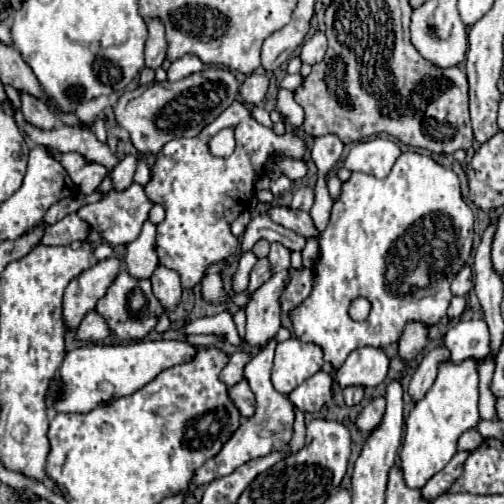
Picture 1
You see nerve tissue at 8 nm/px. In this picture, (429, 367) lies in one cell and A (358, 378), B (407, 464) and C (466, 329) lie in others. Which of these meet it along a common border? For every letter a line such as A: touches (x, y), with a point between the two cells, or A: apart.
A: apart
B: touches (435, 379)
C: touches (448, 349)

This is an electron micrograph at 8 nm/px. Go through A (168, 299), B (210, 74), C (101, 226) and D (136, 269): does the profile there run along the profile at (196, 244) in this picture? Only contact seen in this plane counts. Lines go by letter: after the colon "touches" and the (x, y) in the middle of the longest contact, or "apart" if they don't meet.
A: touches (175, 271)
B: touches (201, 130)
C: touches (146, 195)
D: touches (155, 246)

